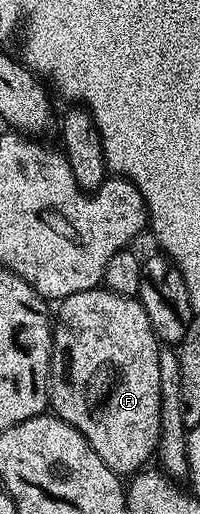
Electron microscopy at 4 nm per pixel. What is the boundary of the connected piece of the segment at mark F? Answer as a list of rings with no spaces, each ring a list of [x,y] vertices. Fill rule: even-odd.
[[[97,287],[90,291],[78,291],[78,295],[70,295],[59,302],[54,309],[54,324],[52,327],[52,370],[48,376],[48,404],[51,412],[60,417],[70,427],[74,427],[94,447],[94,451],[116,474],[135,475],[153,460],[160,443],[160,384],[158,383],[158,355],[162,345],[150,319],[142,307],[142,303],[135,296],[116,294],[107,287]]]

